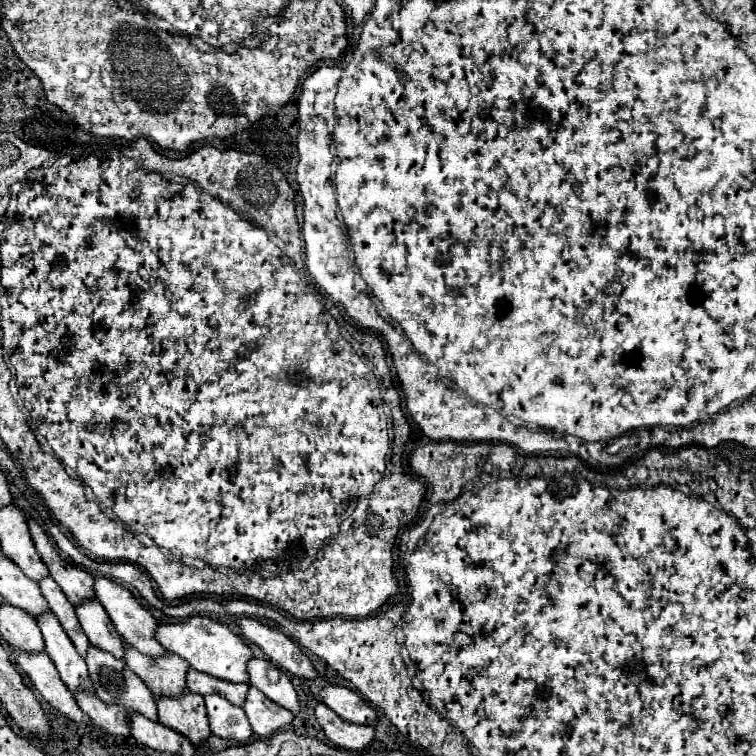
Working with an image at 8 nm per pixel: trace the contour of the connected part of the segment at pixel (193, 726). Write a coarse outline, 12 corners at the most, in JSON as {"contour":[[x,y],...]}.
{"contour":[[156,698],[160,722],[198,746],[210,736],[204,698]]}

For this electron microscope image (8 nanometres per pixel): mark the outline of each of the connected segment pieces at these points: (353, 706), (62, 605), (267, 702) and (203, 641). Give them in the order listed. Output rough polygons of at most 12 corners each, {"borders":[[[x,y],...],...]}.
{"borders":[[[326,686],[322,702],[354,724],[376,724],[376,710],[356,692]],[[52,578],[40,586],[50,610],[86,658],[90,640],[68,598]],[[254,686],[242,708],[260,738],[282,730],[292,712]],[[218,620],[160,624],[164,648],[190,668],[250,682],[250,646]]]}

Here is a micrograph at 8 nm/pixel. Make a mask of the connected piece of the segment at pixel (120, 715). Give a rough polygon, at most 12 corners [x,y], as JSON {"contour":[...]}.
{"contour":[[90,692],[74,698],[96,726],[130,736],[130,712]]}

